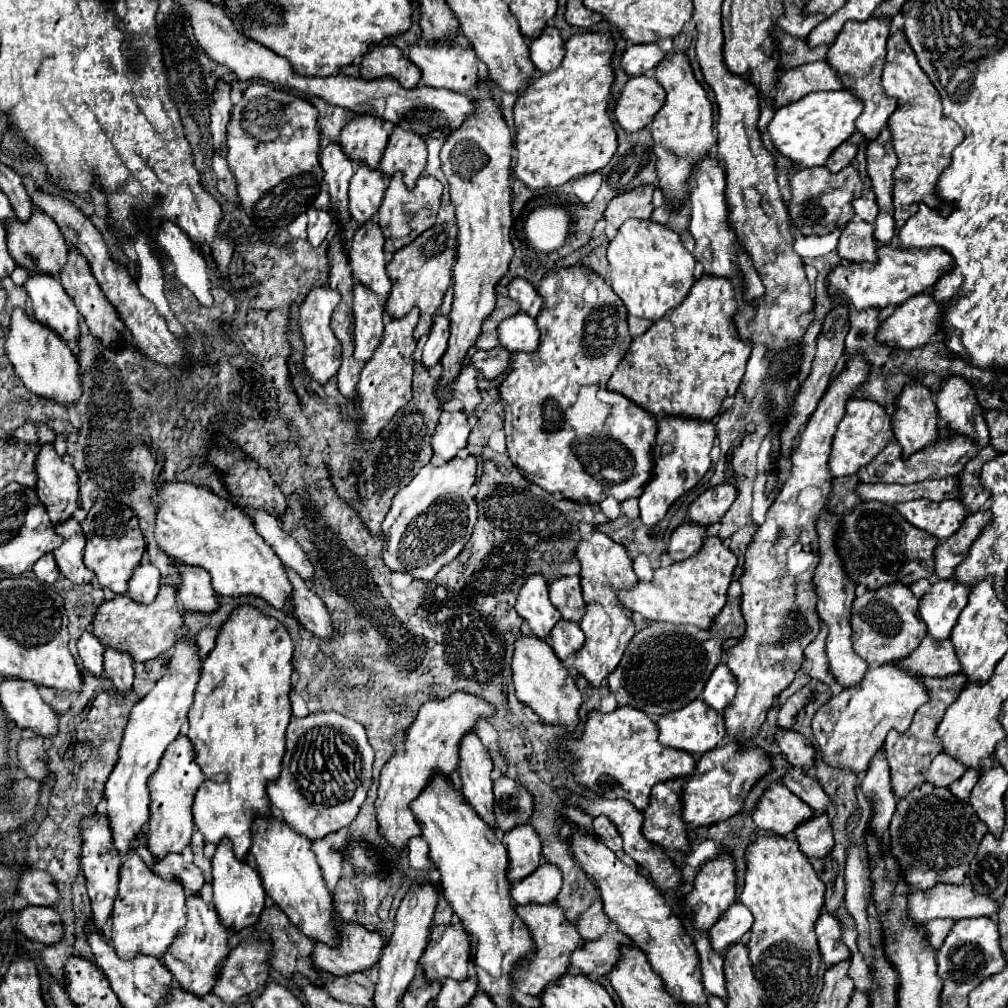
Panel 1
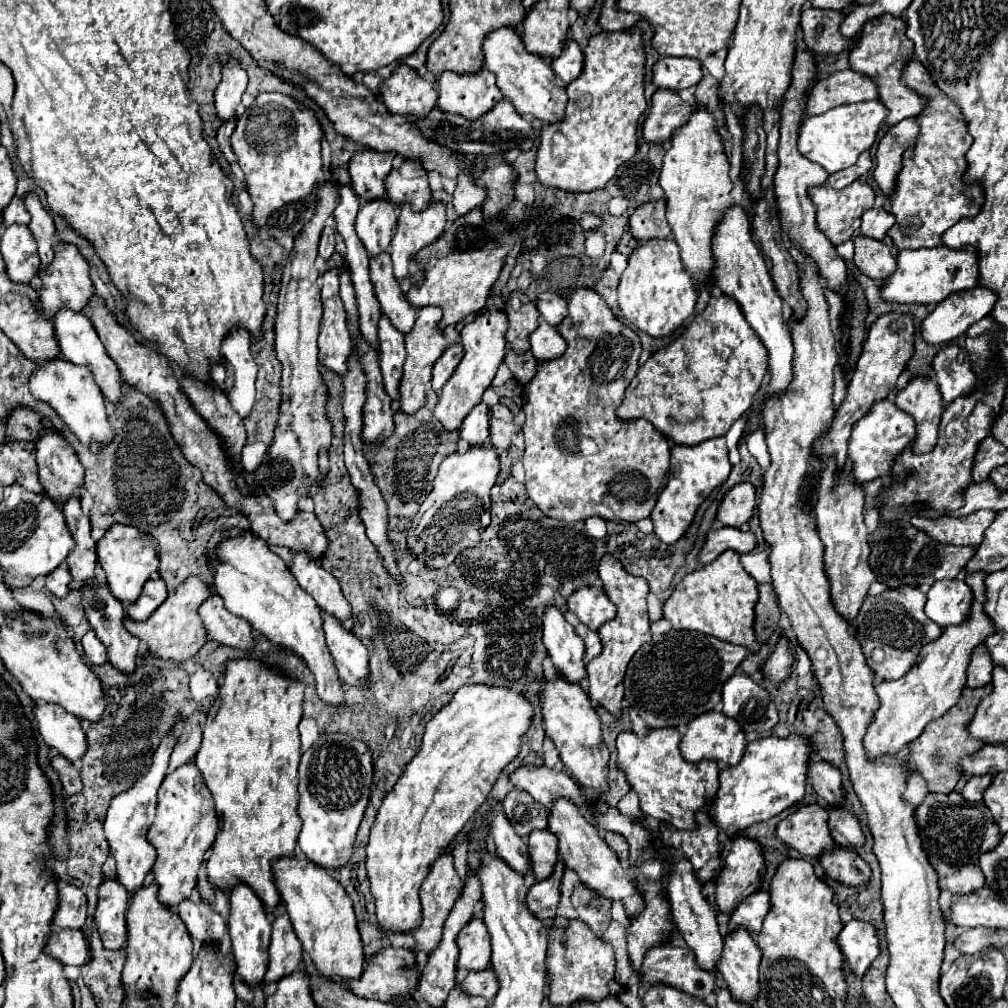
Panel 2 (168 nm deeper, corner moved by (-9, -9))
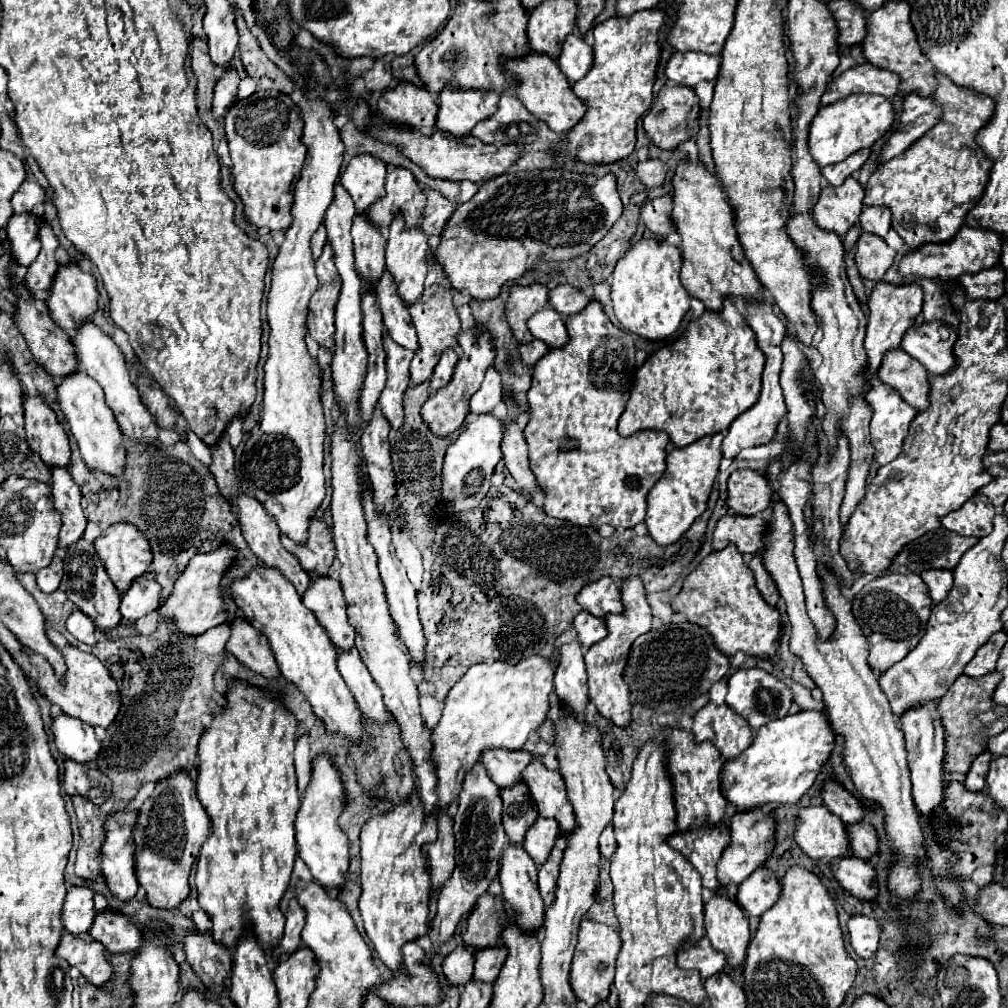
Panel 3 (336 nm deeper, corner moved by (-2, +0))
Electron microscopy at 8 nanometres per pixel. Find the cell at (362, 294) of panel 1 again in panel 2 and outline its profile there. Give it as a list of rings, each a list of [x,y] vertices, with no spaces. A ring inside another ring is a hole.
[[[383,316],[379,320],[379,340],[381,340],[381,370],[385,380],[385,390],[393,402],[399,402],[399,382],[403,378],[405,364],[405,340],[395,326]]]

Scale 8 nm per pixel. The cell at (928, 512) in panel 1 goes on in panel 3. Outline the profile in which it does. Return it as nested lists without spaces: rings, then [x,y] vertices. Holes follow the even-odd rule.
[[[974,495],[974,499],[966,501],[956,511],[950,511],[946,517],[940,519],[940,523],[954,531],[954,533],[968,533],[964,537],[984,537],[992,533],[992,519],[996,515],[996,507],[984,497],[984,495]]]

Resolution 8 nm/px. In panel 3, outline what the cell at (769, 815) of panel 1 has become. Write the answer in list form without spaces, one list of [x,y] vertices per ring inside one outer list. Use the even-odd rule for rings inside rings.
[[[802,807],[796,817],[794,839],[810,859],[850,855],[844,823],[826,807]]]

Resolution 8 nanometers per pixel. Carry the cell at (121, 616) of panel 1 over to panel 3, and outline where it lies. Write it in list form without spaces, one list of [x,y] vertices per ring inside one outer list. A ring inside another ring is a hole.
[[[224,545],[212,553],[204,553],[204,555],[194,555],[192,561],[188,563],[188,567],[184,569],[184,573],[180,573],[180,577],[174,583],[174,591],[170,593],[170,597],[158,607],[160,615],[164,615],[166,619],[174,621],[174,625],[192,637],[204,635],[208,629],[220,625],[226,621],[226,609],[224,609],[224,601],[220,597],[220,589],[218,589],[218,581],[224,573],[224,569],[232,563],[234,559],[234,549]]]

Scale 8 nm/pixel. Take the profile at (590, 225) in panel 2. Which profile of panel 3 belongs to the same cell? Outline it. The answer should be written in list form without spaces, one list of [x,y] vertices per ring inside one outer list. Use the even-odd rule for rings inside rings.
[[[564,169],[512,171],[508,175],[494,177],[486,181],[468,203],[456,207],[442,231],[438,249],[430,255],[430,261],[442,267],[450,289],[468,291],[474,299],[492,299],[500,293],[500,287],[506,281],[522,277],[528,269],[534,267],[534,263],[582,255],[608,233],[608,229],[622,215],[616,177],[612,175],[612,189],[606,185],[608,177],[610,175],[594,179]]]

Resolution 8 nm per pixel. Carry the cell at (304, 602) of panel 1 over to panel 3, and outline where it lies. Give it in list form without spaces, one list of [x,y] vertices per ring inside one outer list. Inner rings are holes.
[[[352,647],[348,653],[338,653],[338,671],[352,691],[358,709],[366,717],[376,719],[380,725],[388,723],[390,713],[384,707],[380,687],[372,681],[366,665],[360,661],[360,653],[356,653],[356,647]]]

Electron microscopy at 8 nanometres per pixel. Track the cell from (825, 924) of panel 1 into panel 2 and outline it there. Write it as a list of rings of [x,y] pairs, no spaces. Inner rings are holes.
[[[851,920],[843,926],[837,938],[841,952],[857,976],[863,976],[869,964],[879,956],[879,940],[875,926],[861,920]]]

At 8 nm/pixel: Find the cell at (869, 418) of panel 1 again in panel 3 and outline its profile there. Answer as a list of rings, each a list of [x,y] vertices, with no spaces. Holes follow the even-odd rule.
[[[884,383],[874,385],[864,399],[872,409],[870,437],[876,449],[874,459],[878,465],[886,465],[902,451],[902,441],[908,435],[910,421],[916,417],[916,409]]]

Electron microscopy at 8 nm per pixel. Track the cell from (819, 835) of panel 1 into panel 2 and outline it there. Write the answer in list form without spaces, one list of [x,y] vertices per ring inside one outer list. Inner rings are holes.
[[[835,846],[835,850],[831,850],[831,854],[823,854],[819,862],[829,878],[845,886],[865,886],[871,880],[869,864],[859,854],[855,854],[855,850],[843,850]]]

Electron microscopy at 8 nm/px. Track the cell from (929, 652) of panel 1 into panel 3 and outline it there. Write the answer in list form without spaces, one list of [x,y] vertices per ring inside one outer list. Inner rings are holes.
[[[1004,631],[992,635],[992,637],[988,639],[988,643],[976,651],[974,659],[966,665],[964,673],[966,673],[968,677],[982,677],[982,675],[994,671],[994,669],[996,669],[998,655],[1000,655],[1004,643],[1006,643],[1006,633],[1004,633]]]

